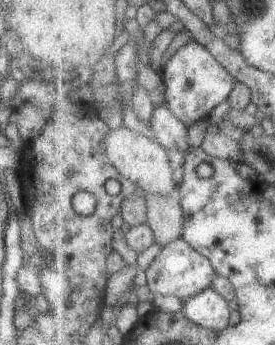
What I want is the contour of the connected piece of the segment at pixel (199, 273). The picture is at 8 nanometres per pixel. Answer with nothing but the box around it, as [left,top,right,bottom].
[146,237,220,303]

